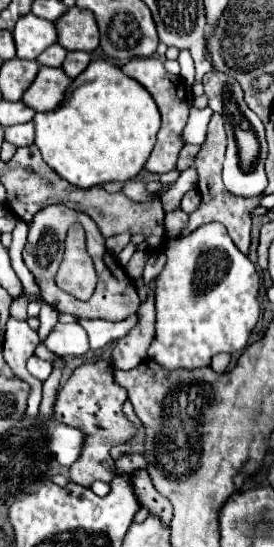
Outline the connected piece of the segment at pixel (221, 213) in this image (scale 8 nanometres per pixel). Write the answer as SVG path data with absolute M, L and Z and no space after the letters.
M214 113L208 124L208 133L206 133L206 141L200 145L200 151L194 159L194 167L200 175L198 179L198 193L202 197L202 203L200 207L190 215L190 221L186 225L186 229L182 231L182 235L188 235L188 231L194 231L196 227L204 225L204 223L210 223L210 221L218 221L222 223L234 245L244 253L248 255L250 251L250 229L248 229L248 215L258 207L258 199L246 199L246 197L236 197L232 195L224 183L222 183L222 161L224 161L224 151L226 151L226 132L224 128L224 118L219 113Z

